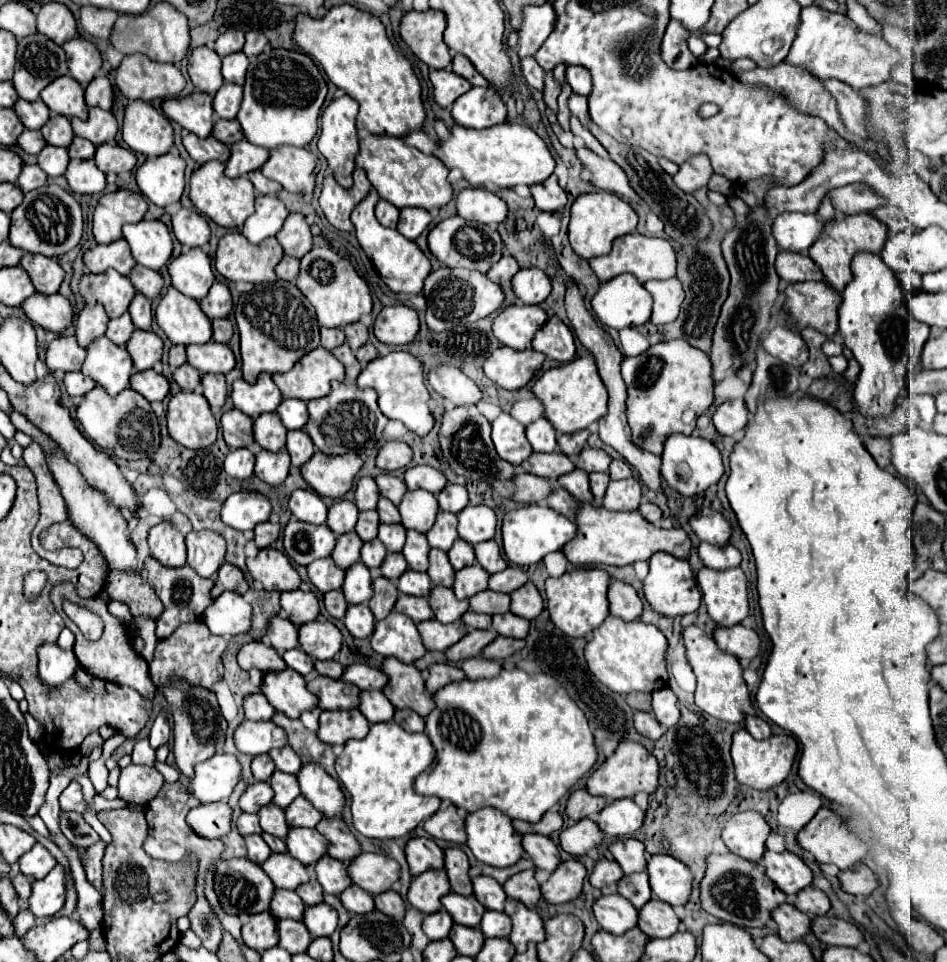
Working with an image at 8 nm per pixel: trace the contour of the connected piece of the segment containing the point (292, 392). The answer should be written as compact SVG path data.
M321 346L305 354L289 372L273 374L273 382L281 390L283 398L299 398L303 402L327 396L331 380L341 382L343 378L343 364Z

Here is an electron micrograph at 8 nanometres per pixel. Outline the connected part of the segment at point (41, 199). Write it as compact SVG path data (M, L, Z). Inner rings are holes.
M57 184L27 192L19 208L15 208L15 212L11 214L9 242L15 248L21 248L31 254L61 256L79 244L81 234L83 234L81 206L69 192L65 192ZM57 228L59 228L59 234L57 234Z

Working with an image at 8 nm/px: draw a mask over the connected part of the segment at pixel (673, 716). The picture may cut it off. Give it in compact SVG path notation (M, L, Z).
M671 688L653 692L653 714L663 728L671 728L677 724L679 706L677 706L677 696L671 692Z

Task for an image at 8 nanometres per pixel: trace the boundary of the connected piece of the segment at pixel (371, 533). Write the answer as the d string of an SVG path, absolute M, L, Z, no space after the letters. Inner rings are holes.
M375 510L361 512L359 520L357 520L357 526L355 526L355 532L359 534L359 538L363 542L369 542L369 540L377 538L377 526L379 526L379 516L377 516Z

